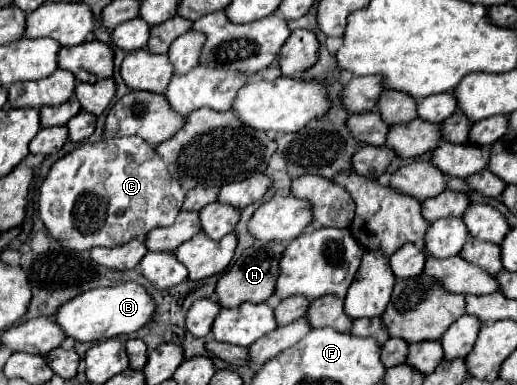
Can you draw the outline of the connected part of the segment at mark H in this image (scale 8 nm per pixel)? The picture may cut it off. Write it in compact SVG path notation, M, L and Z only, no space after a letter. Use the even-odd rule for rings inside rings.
M257 243L243 251L243 255L233 263L233 267L223 273L217 281L215 295L217 303L225 309L237 307L241 303L263 303L273 295L275 279L279 275L279 257L283 255L285 245L283 243ZM263 245L263 247L261 247Z

